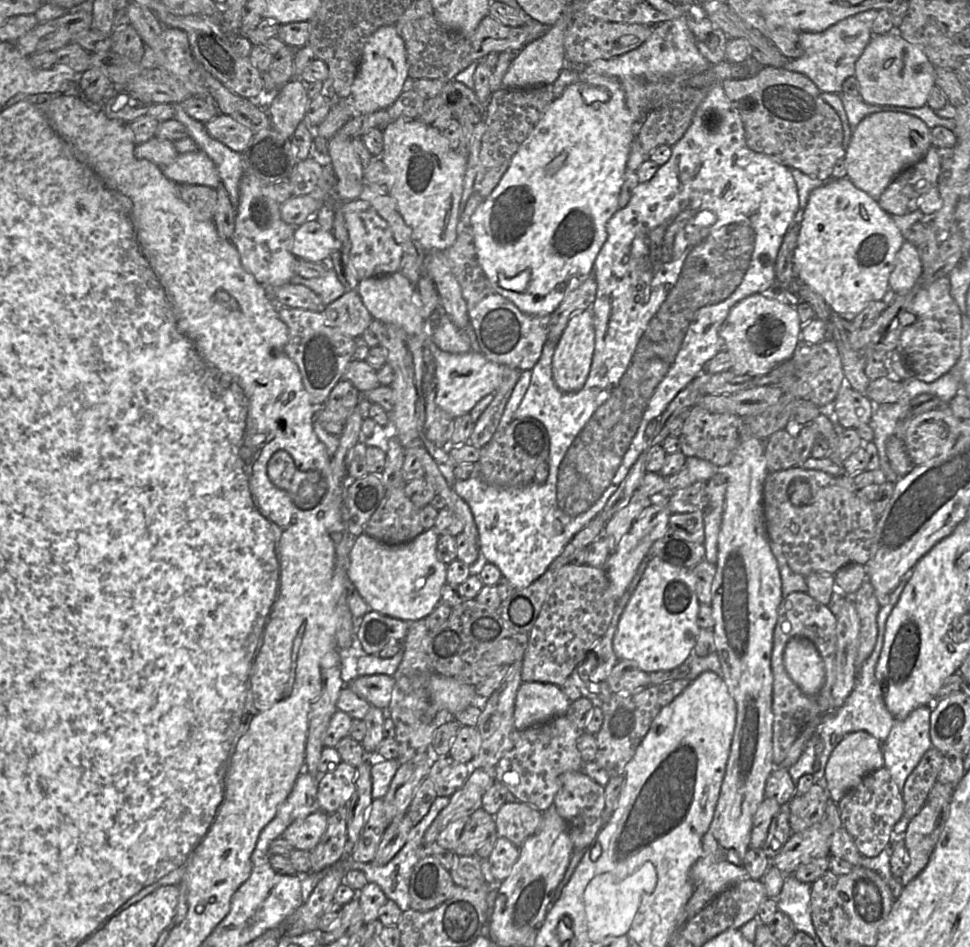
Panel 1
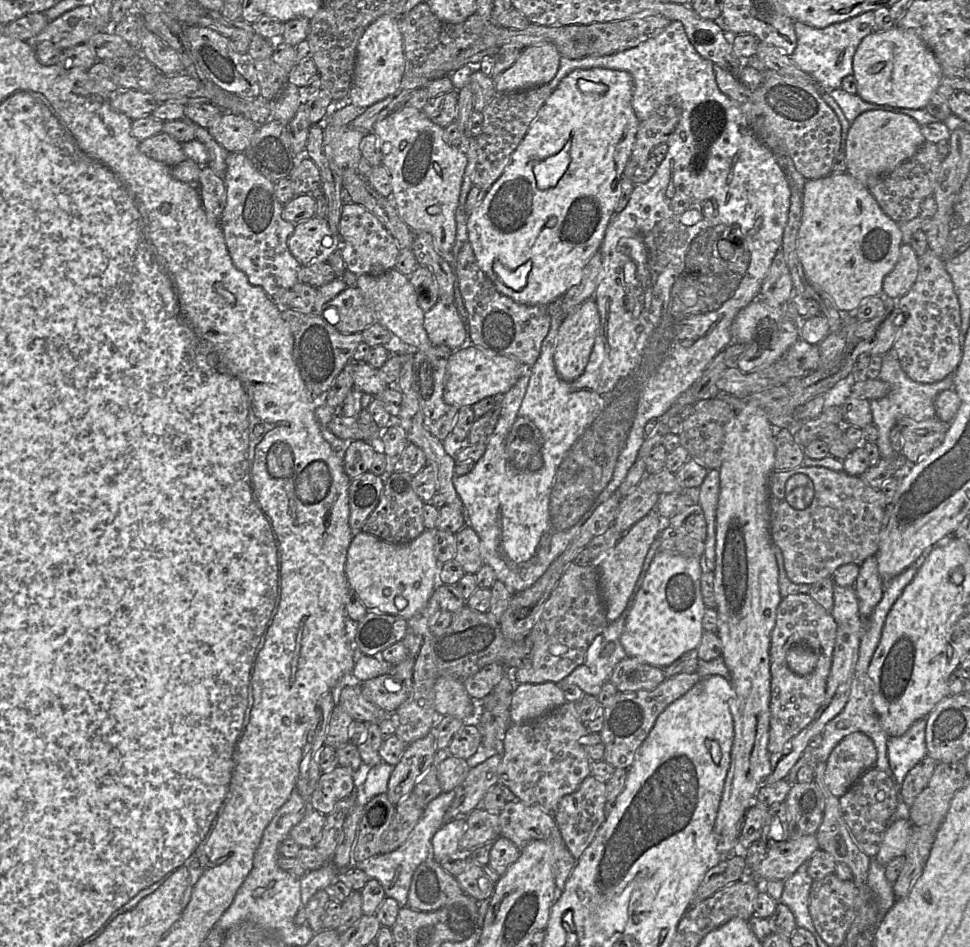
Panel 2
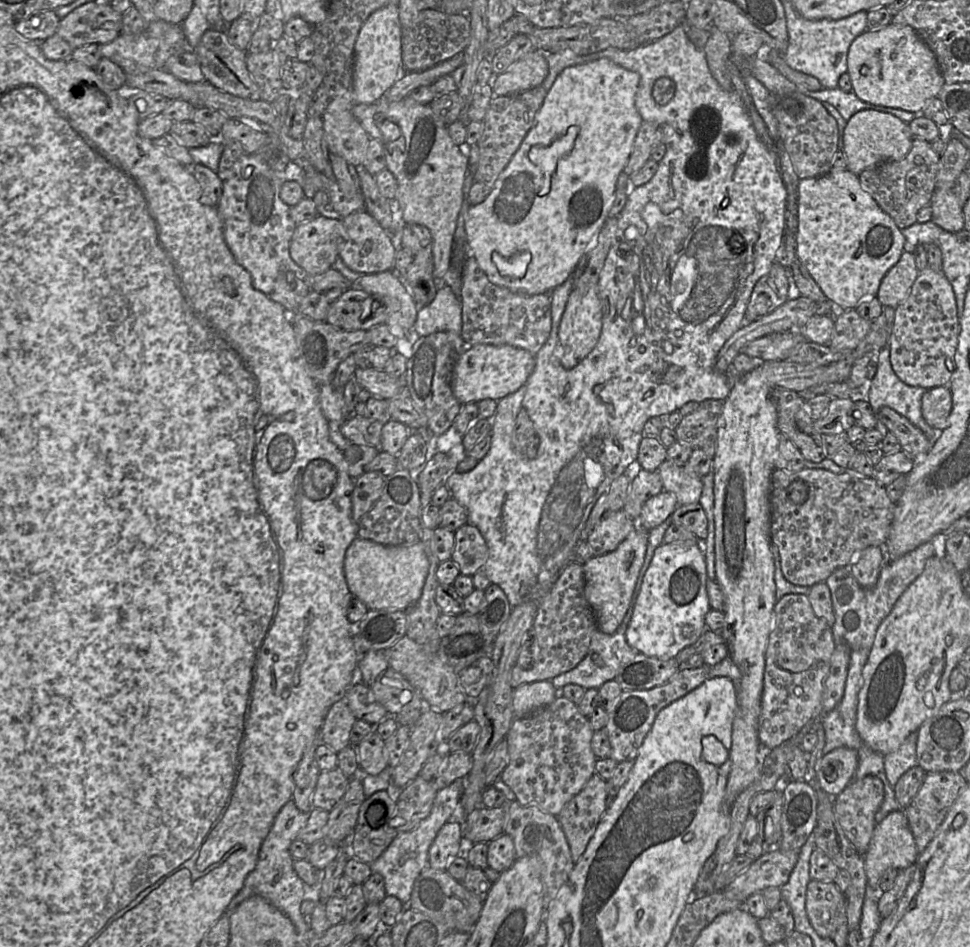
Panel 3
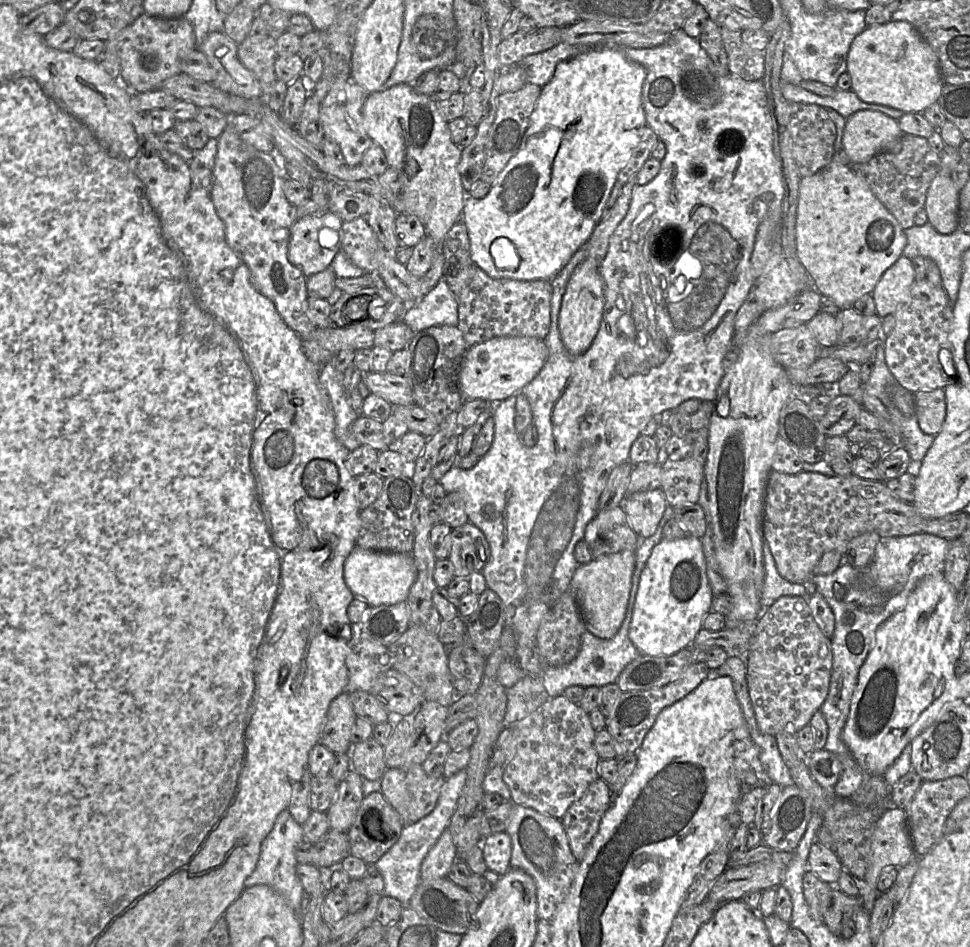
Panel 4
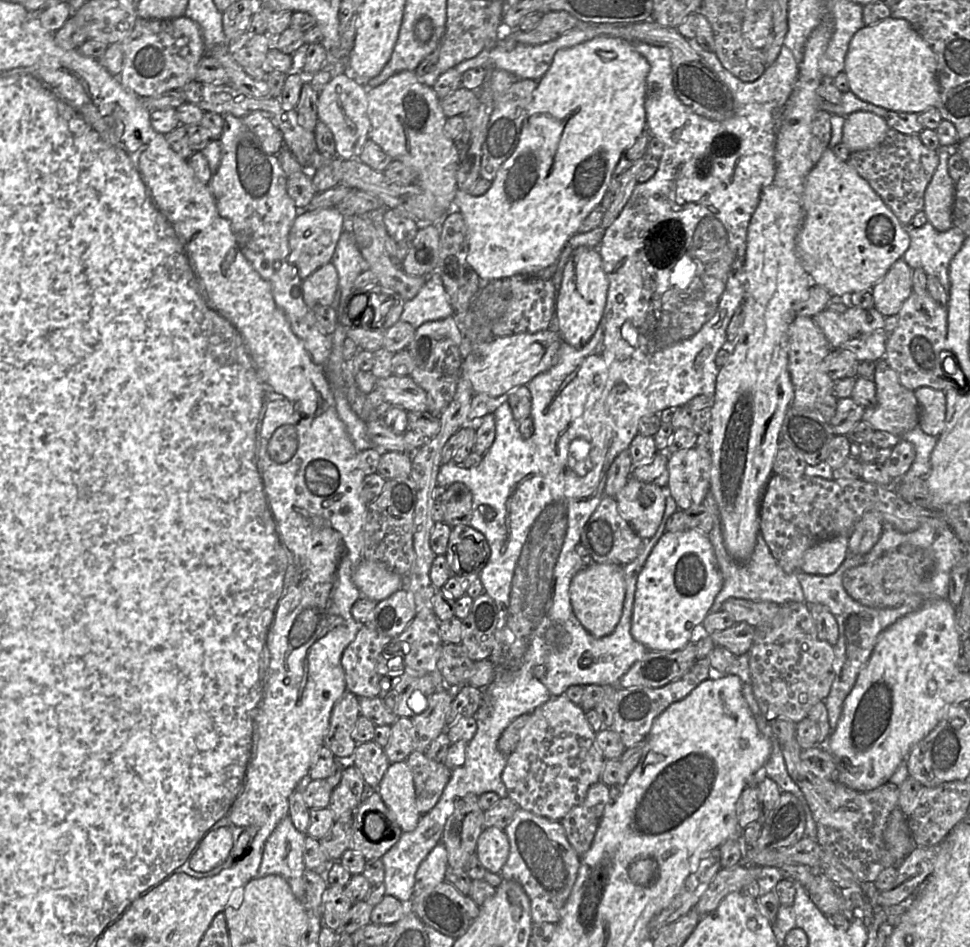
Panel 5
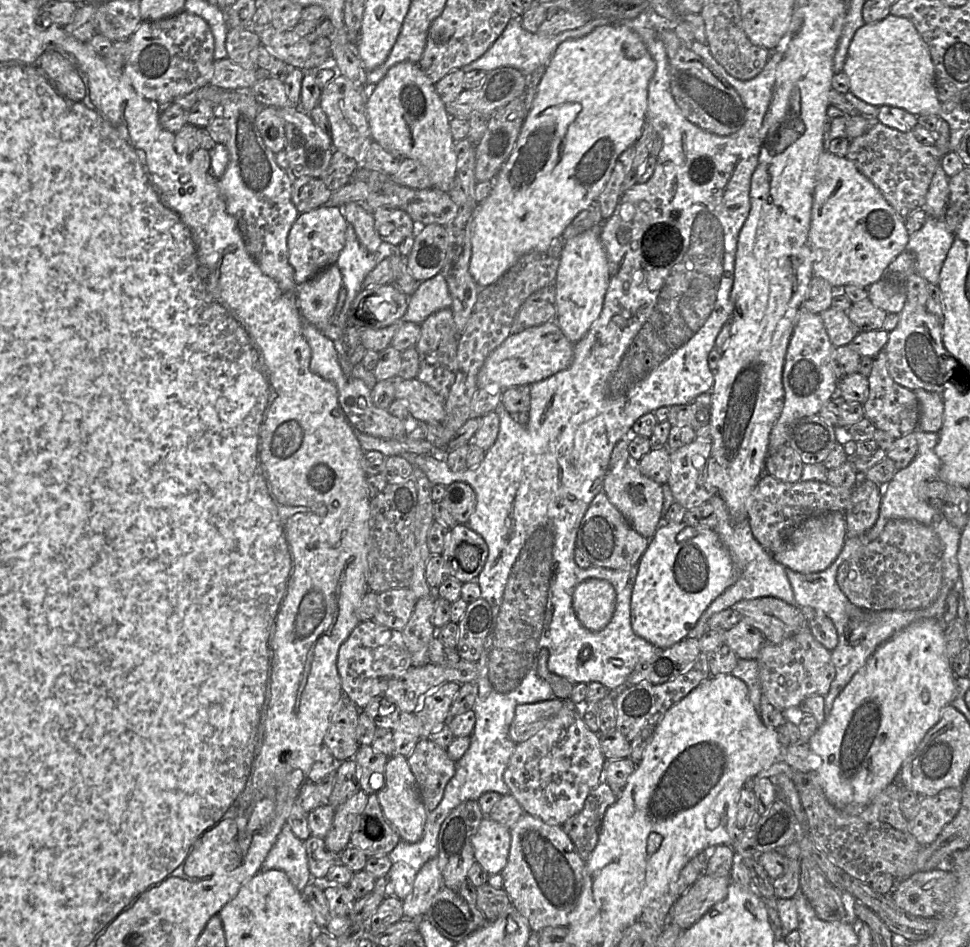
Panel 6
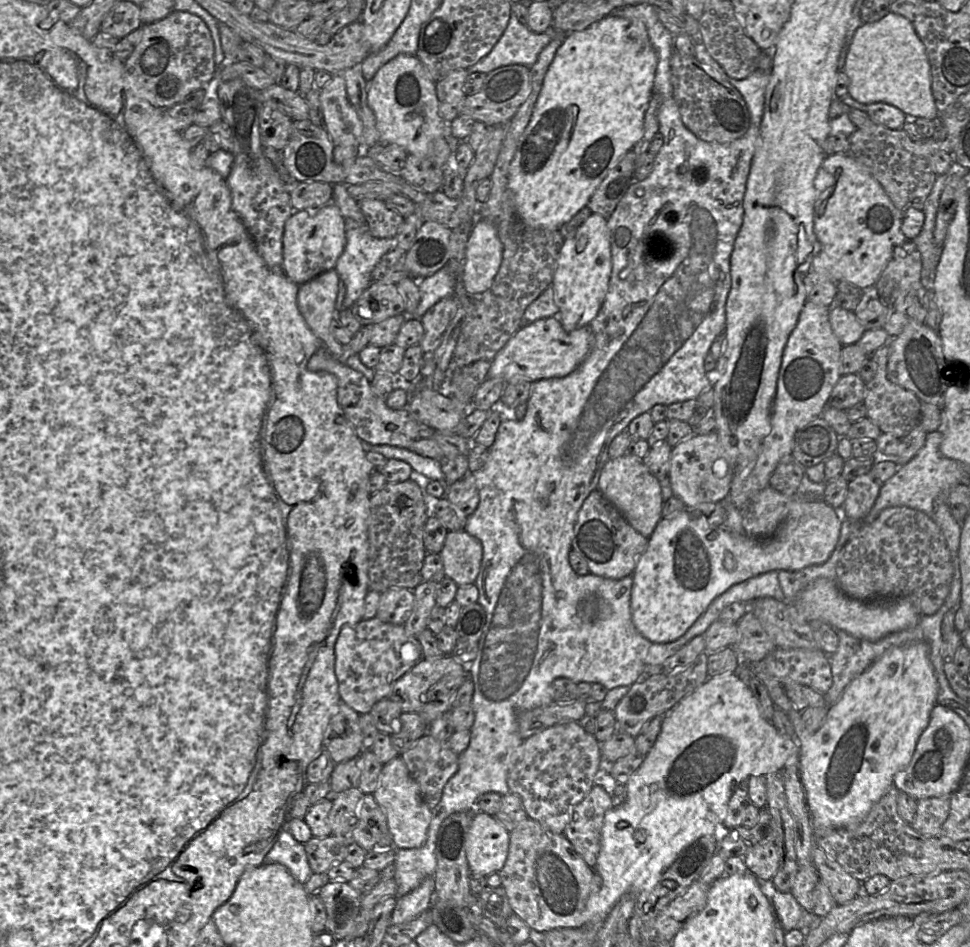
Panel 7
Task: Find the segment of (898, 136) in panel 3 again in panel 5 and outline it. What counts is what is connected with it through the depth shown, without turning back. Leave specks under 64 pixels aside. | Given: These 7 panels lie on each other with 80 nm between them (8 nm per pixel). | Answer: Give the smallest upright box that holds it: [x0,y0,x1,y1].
[842,111,890,152]

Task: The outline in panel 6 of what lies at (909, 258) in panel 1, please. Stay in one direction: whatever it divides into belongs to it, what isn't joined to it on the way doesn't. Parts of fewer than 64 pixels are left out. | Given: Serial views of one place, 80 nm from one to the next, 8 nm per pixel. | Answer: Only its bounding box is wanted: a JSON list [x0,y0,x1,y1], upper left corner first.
[867,278,907,314]

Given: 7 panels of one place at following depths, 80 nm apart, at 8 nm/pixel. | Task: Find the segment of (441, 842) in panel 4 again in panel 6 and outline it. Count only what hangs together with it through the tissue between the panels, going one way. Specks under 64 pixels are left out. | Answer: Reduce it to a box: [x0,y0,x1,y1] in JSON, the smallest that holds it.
[402,858,443,918]

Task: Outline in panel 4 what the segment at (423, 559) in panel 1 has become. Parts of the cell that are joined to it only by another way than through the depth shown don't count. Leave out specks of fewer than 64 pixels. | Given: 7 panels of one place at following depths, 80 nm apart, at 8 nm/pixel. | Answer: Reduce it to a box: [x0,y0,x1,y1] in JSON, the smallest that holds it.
[344,546,416,607]

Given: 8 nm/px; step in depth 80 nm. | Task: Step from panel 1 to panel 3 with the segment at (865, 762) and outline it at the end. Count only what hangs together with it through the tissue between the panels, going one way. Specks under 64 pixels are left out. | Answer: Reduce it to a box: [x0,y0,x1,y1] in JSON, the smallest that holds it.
[816,747,857,796]

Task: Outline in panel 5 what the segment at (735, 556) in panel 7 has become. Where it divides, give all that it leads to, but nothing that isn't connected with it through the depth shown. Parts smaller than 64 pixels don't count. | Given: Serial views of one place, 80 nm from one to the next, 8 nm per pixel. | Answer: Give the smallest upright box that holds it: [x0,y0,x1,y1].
[631,529,848,652]

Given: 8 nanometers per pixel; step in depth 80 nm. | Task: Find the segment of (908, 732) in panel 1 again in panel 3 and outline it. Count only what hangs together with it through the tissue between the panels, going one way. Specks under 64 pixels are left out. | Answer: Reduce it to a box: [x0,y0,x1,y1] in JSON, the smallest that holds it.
[884,731,918,787]

